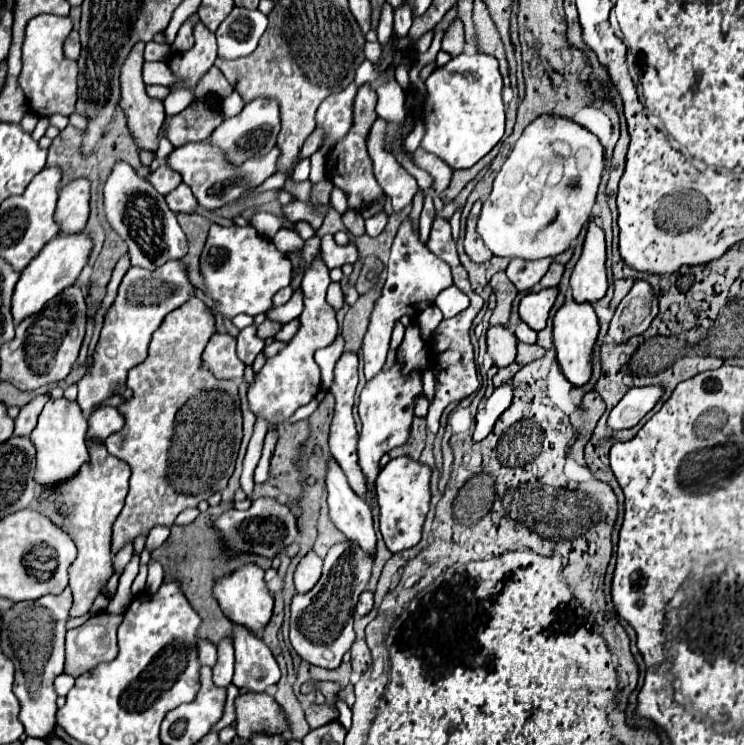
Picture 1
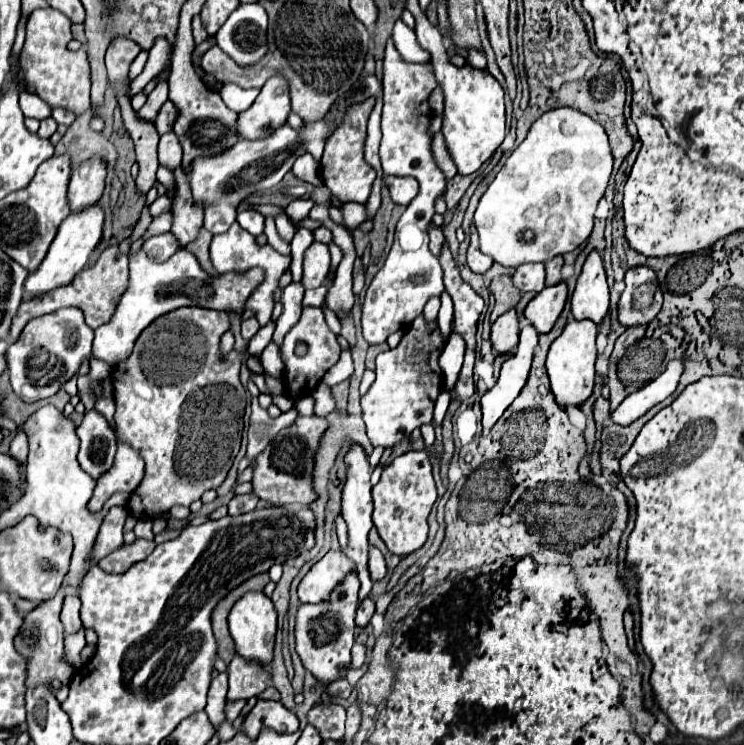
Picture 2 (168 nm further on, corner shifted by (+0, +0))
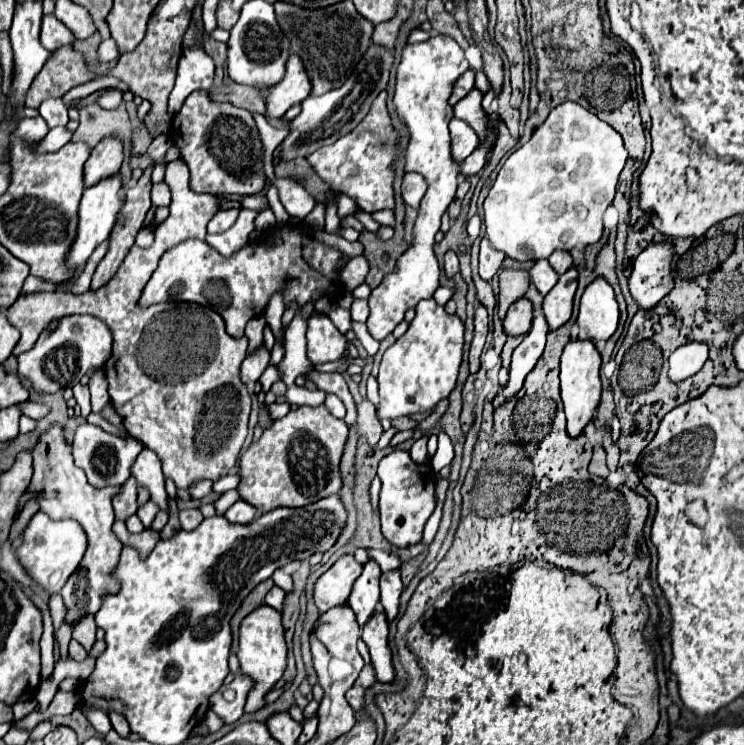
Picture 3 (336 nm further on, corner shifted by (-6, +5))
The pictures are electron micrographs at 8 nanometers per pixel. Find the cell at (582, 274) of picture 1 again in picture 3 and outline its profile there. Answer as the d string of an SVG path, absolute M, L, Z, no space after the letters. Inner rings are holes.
M598 276L592 284L586 286L580 300L578 314L580 334L578 338L592 338L594 342L608 340L618 326L618 302L614 298L612 286L604 276Z

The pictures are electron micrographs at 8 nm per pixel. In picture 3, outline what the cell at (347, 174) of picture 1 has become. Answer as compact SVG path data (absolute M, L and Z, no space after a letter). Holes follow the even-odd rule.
M380 92L366 118L350 134L342 136L332 146L312 152L308 162L332 190L350 196L362 210L374 212L382 208L394 208L394 144L396 132L386 110L386 92Z

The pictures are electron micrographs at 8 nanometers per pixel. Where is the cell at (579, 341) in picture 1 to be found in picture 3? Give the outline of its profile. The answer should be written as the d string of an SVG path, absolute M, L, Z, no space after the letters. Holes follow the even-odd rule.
M570 340L568 346L562 350L562 358L560 358L560 396L562 396L562 404L564 404L564 412L566 412L566 420L568 420L568 434L570 436L578 436L584 426L592 420L594 410L600 402L600 352L596 350L594 342L578 342Z

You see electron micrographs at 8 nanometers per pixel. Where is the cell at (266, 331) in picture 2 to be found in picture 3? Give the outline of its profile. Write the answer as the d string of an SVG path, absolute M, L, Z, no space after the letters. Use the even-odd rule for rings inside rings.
M262 344L262 346L258 346L252 354L248 354L246 360L242 362L242 372L240 372L240 376L242 376L244 384L256 382L256 380L262 376L262 372L266 370L268 364L270 364L270 352L268 352L266 346Z

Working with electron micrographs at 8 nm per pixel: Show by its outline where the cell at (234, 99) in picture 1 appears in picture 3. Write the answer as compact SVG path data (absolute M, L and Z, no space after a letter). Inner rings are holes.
M253 114L253 118L258 128L259 136L264 148L264 168L263 171L270 181L276 179L273 165L273 151L286 138L290 132L290 125L286 128L274 128L263 115Z

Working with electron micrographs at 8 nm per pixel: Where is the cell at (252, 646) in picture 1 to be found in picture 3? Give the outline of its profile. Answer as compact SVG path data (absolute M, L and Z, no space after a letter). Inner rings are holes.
M238 672L236 678L228 686L222 686L216 694L210 696L210 708L226 724L232 724L232 722L236 722L242 716L246 694L252 688L254 688L254 680L248 674Z

